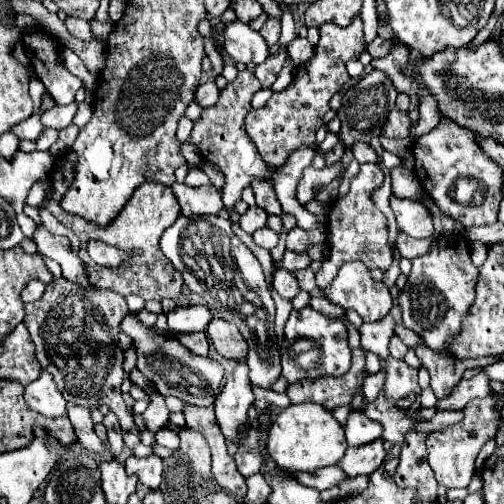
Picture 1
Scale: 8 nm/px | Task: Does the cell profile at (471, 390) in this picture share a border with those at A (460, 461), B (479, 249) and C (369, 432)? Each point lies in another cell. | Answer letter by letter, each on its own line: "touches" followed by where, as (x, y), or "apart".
A: touches (475, 399)
B: apart
C: apart

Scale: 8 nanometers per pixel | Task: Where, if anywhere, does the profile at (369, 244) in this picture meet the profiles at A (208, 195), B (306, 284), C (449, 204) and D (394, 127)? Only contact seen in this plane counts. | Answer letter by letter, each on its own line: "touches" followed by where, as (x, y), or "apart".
A: apart
B: touches (316, 273)
C: apart
D: apart

